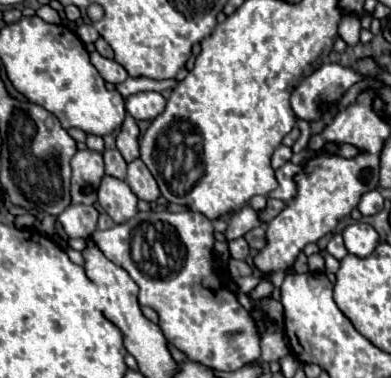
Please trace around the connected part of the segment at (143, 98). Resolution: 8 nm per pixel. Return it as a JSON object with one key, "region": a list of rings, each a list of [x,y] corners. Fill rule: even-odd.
{"region":[[[140,92],[126,98],[126,110],[134,120],[154,120],[164,112],[166,100],[158,92]]]}

